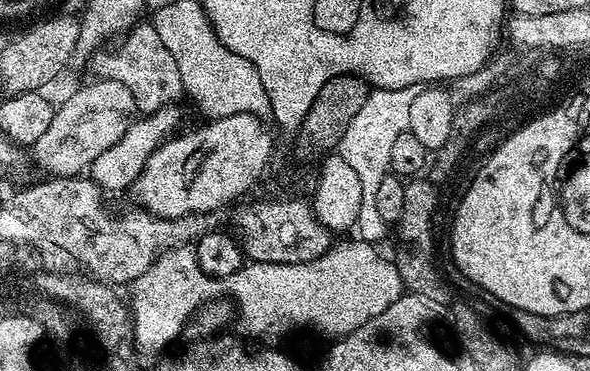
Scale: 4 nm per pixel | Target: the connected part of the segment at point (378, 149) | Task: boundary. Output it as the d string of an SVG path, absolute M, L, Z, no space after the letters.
M409 85L402 89L371 89L356 112L355 119L348 124L348 129L341 137L337 148L337 155L344 158L353 168L362 188L362 200L356 220L356 234L361 240L370 245L377 245L390 230L389 223L381 219L376 207L376 193L384 176L390 172L391 152L393 141L409 131L409 111L416 96L423 90L423 85Z

